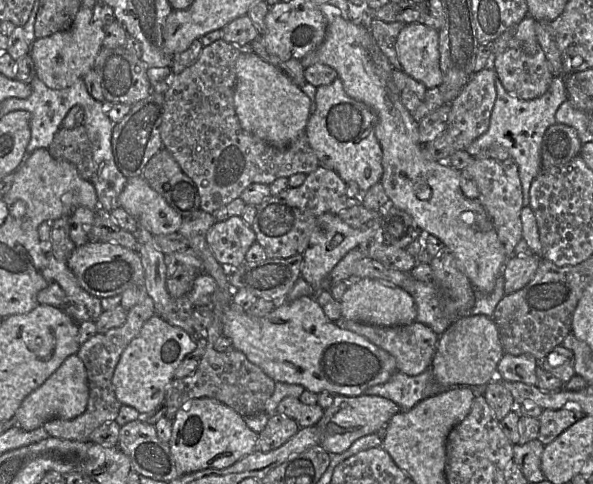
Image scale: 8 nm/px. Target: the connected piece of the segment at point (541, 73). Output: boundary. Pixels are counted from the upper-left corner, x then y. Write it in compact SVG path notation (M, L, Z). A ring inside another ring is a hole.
M513 37L506 49L493 58L491 64L504 88L524 100L542 96L553 80L549 62L537 41L520 41Z

